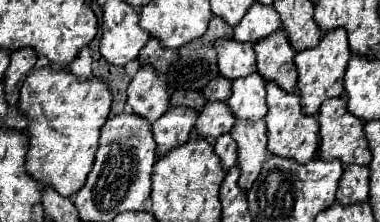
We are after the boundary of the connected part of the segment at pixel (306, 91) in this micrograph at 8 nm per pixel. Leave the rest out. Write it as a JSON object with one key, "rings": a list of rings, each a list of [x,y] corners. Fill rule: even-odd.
{"rings":[[[345,28],[329,30],[323,36],[323,40],[319,42],[319,46],[297,52],[297,56],[295,56],[295,66],[299,70],[297,88],[299,88],[299,94],[301,94],[301,104],[303,104],[305,114],[317,114],[319,106],[327,98],[341,96],[345,92],[343,90],[343,76],[345,76],[345,68],[347,68],[349,58],[351,58],[351,52],[349,52],[349,46],[347,46]]]}

